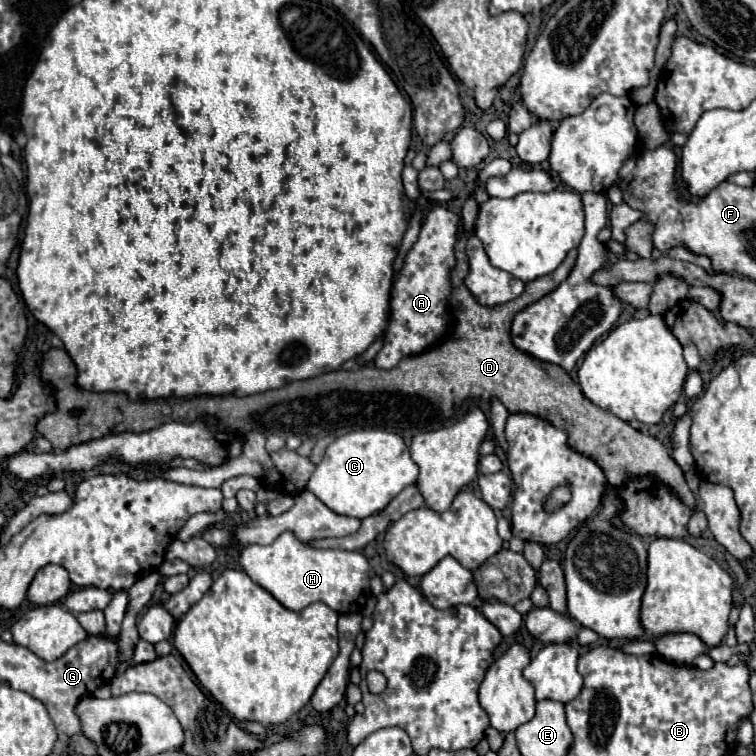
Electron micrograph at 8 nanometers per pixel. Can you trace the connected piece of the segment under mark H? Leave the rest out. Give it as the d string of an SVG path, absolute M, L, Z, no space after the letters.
M292 533L280 535L266 547L244 547L240 565L252 581L260 583L290 611L302 611L312 603L326 603L330 609L342 615L358 613L370 595L370 565L362 553L340 549L312 549L298 541Z

